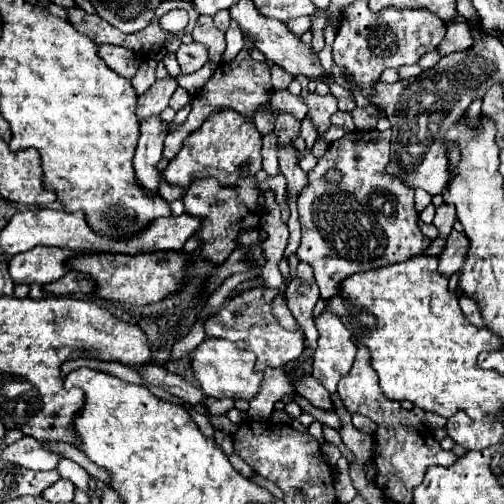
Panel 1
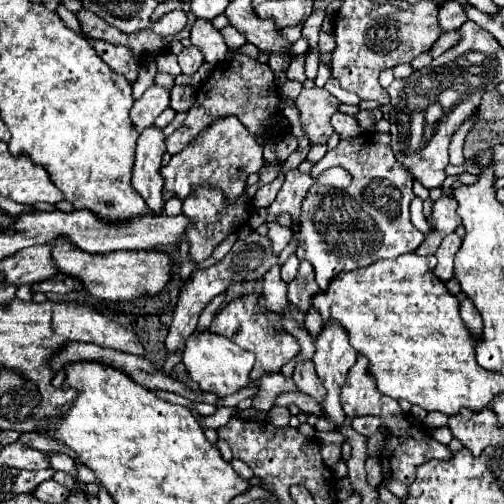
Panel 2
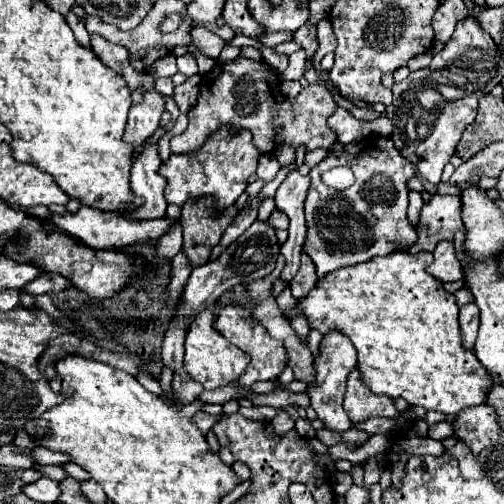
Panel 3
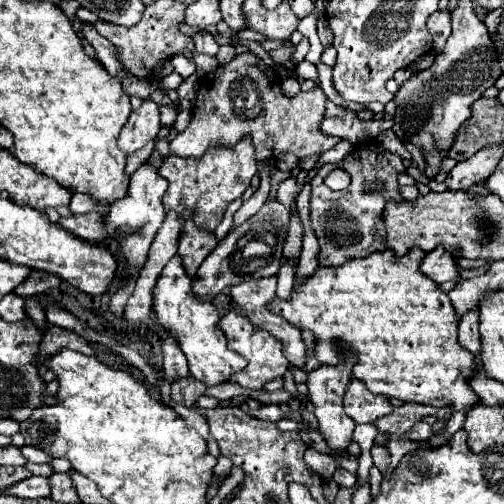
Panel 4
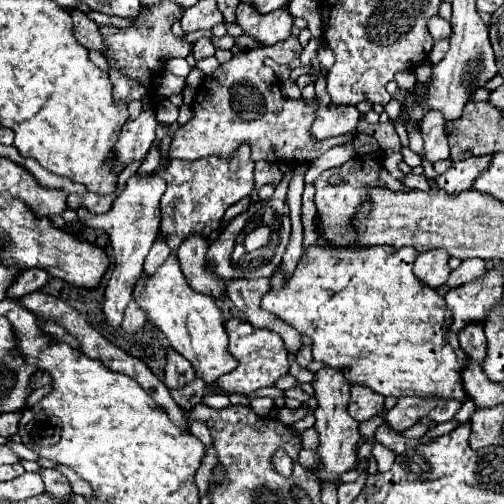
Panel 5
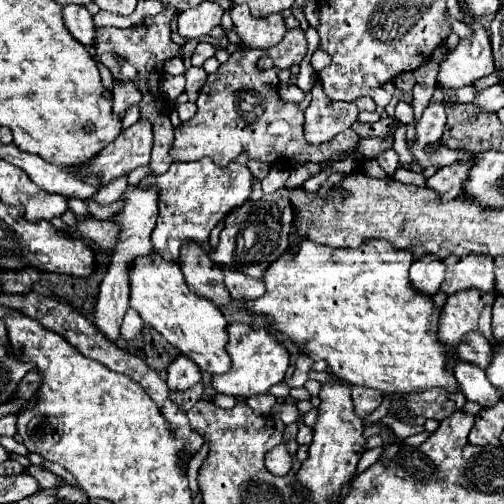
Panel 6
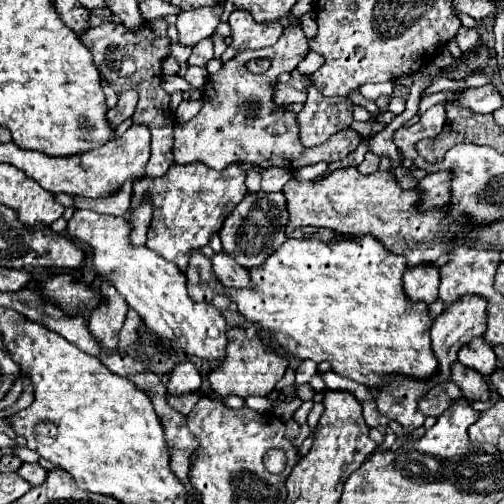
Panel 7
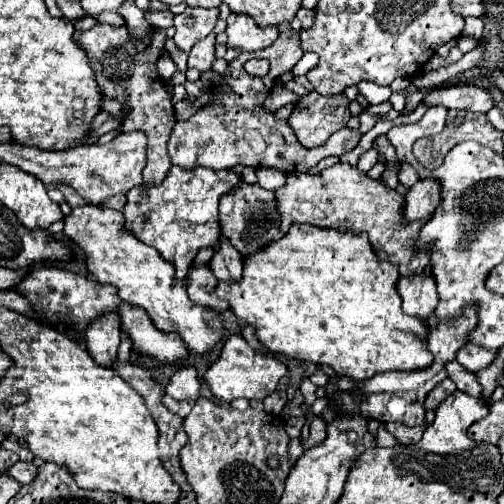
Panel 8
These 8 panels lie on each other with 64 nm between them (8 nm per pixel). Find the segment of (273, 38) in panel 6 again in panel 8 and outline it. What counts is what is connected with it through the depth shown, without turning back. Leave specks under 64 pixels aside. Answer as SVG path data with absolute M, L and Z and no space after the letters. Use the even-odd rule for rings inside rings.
M232 12L226 22L228 22L228 28L226 28L228 54L224 56L224 59L228 62L240 56L242 52L254 52L274 44L274 40L280 34L278 28L260 28L250 16L244 16L244 14Z

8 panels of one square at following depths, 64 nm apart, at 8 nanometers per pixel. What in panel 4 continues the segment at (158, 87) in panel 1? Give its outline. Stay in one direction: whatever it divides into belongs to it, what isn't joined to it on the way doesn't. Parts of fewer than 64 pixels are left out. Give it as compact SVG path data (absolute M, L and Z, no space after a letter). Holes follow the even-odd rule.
M148 98L142 102L142 106L138 110L132 110L132 114L130 114L128 122L124 124L120 138L118 138L118 146L126 154L140 150L148 140L152 140L160 132L162 124L160 124L158 108L160 106Z

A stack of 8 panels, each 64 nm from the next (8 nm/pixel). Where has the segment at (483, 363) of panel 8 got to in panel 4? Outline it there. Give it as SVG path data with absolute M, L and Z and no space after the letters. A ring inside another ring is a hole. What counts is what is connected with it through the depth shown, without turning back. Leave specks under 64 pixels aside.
M470 310L460 318L460 346L470 350L472 354L480 352L480 334L478 334L476 310Z

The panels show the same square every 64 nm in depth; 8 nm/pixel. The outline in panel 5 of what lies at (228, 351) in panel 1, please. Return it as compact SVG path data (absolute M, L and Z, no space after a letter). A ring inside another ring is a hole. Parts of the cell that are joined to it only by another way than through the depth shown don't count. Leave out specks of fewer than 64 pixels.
M170 256L154 276L142 276L136 284L134 298L148 312L148 318L166 334L170 346L190 360L196 376L206 384L216 384L220 376L238 366L236 358L228 352L228 334L214 298L202 296L190 288L176 256Z

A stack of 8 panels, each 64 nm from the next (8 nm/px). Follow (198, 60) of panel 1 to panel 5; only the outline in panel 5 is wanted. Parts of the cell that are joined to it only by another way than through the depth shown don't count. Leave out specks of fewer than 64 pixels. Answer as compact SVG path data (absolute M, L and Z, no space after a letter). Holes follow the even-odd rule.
M172 58L172 60L168 60L168 64L166 64L166 70L168 72L172 72L172 74L176 74L176 76L182 76L182 78L186 78L188 74L190 74L190 64L184 60L184 58Z

